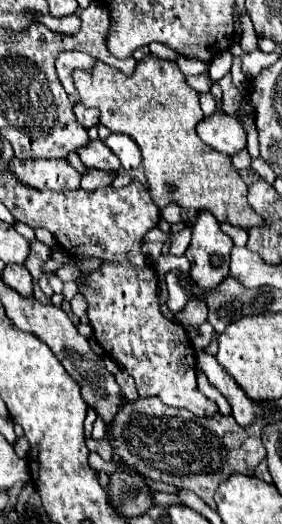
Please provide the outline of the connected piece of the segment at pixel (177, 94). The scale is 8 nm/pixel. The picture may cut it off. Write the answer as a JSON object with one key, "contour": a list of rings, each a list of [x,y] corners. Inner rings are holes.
{"contour":[[[148,55],[136,63],[136,71],[126,75],[102,61],[88,71],[72,73],[80,101],[86,107],[100,109],[100,123],[112,133],[126,133],[142,151],[142,167],[150,183],[150,197],[162,211],[168,203],[178,203],[184,209],[210,211],[218,221],[236,227],[262,225],[264,219],[246,201],[246,183],[234,169],[228,155],[204,145],[196,133],[204,113],[198,93],[190,89],[186,77],[174,61]],[[174,187],[174,195],[170,191]]]}

